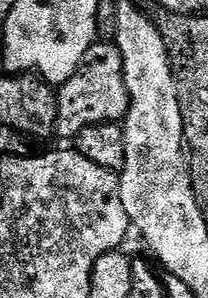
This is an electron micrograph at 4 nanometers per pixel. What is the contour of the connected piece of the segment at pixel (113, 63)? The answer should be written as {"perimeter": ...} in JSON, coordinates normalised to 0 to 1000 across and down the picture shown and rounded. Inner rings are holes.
{"perimeter":[[[524,138],[457,141],[409,178],[399,211],[380,221],[380,238],[332,272],[313,272],[274,305],[274,342],[284,349],[284,423],[274,430],[279,463],[356,470],[394,440],[428,423],[476,416],[567,416],[611,396],[611,372],[630,362],[635,309],[611,305],[611,265],[587,211],[587,185],[558,148]]]}

